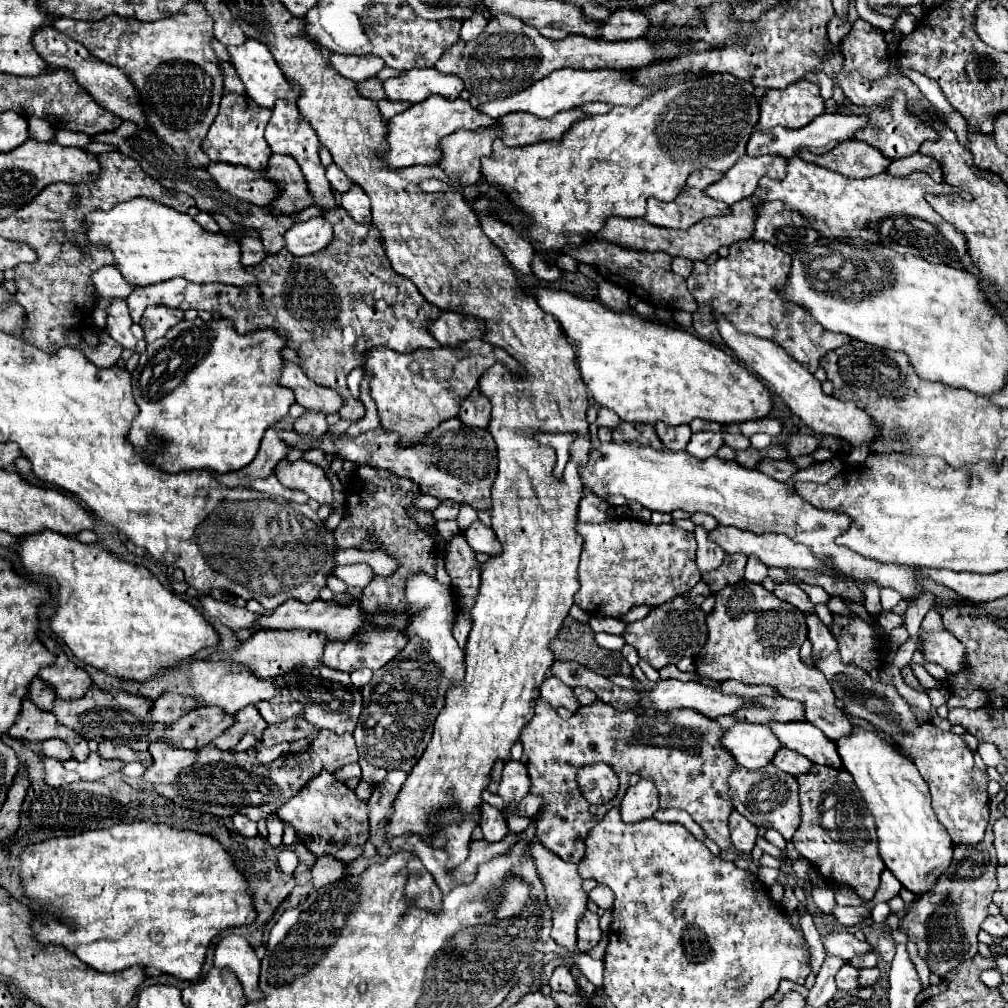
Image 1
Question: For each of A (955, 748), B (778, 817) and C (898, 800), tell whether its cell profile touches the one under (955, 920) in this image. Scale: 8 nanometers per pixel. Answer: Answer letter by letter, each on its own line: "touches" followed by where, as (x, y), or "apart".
A: touches (974, 843)
B: apart
C: touches (940, 873)

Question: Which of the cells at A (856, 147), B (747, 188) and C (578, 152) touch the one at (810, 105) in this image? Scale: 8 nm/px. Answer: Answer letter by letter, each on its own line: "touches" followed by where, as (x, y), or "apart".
A: apart
B: apart
C: touches (759, 114)

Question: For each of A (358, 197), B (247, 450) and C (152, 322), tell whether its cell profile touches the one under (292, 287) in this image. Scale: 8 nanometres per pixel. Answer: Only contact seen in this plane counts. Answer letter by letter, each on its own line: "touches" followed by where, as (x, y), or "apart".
A: touches (358, 221)
B: touches (255, 330)
C: touches (160, 305)

